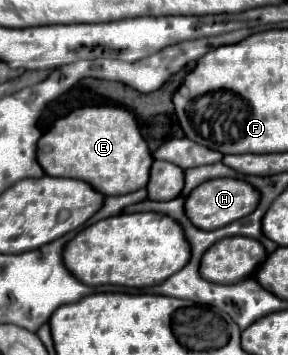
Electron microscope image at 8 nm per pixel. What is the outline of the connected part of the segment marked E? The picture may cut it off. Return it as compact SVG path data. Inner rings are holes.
M86 106L70 112L64 118L58 118L48 132L42 134L38 140L38 152L36 152L38 164L42 170L50 176L64 176L64 178L76 178L92 184L92 188L104 196L112 194L130 194L146 186L150 176L150 164L154 162L148 146L138 130L138 124L134 116L128 110L114 108L114 106Z

